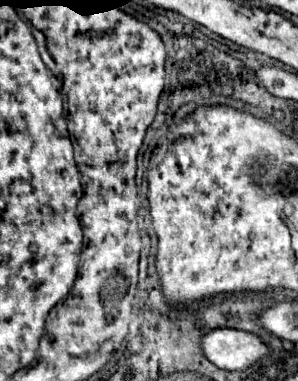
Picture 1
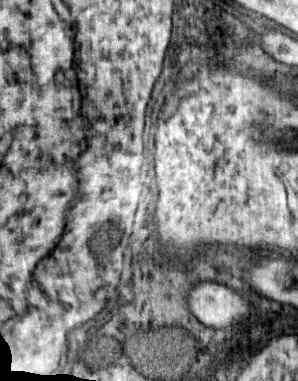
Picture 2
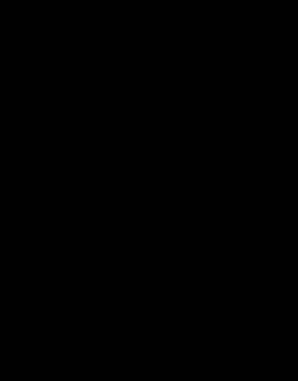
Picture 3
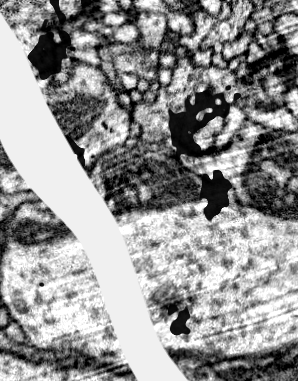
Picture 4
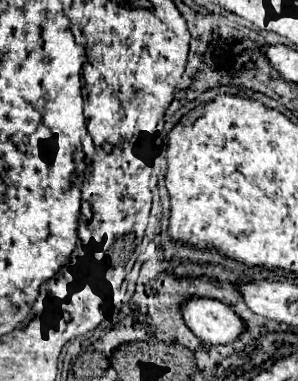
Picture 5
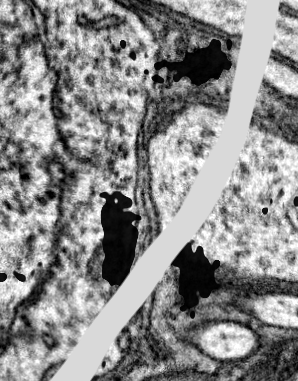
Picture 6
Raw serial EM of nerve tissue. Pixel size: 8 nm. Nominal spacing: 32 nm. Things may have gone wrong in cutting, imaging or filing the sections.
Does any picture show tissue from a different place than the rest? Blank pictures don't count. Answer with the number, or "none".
4

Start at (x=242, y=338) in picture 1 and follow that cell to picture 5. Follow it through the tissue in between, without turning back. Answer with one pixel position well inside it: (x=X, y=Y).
(x=212, y=321)

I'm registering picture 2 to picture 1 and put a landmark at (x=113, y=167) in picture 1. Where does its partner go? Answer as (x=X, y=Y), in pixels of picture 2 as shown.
(x=121, y=121)

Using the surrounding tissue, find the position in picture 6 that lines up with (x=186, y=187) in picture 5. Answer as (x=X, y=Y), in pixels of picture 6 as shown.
(x=168, y=199)

